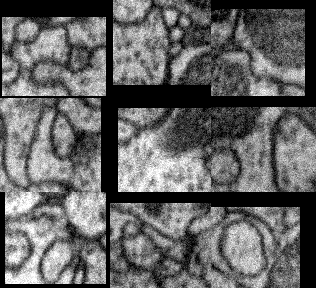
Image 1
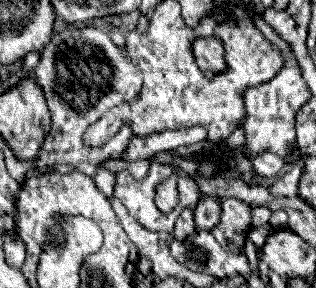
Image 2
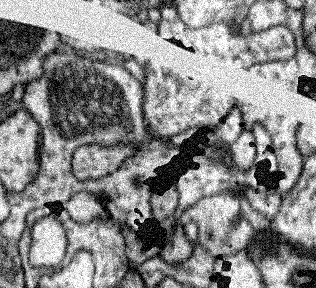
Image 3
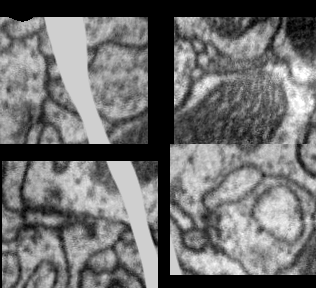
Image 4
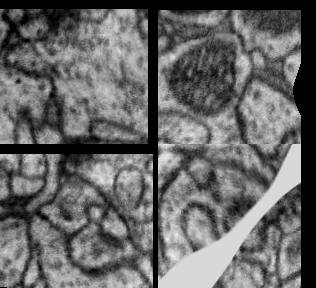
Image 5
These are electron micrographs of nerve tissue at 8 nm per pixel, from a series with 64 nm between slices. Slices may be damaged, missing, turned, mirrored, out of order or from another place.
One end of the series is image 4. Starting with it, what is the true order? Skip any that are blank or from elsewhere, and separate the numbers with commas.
4, 1, 3, 5, 2

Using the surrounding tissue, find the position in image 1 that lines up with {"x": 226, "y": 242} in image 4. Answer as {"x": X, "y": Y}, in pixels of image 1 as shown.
{"x": 205, "y": 271}

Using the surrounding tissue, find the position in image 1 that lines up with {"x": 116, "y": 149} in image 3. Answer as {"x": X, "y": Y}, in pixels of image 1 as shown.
{"x": 207, "y": 148}

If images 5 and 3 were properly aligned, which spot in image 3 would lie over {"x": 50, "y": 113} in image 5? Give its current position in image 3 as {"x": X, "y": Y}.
{"x": 237, "y": 133}

